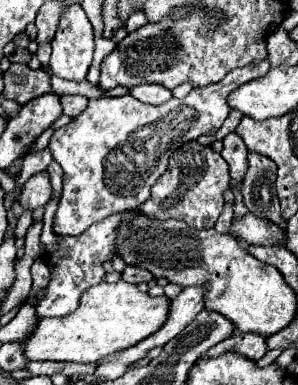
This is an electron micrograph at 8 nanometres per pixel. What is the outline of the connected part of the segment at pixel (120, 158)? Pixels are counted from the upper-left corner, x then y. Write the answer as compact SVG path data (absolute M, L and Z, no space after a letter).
M268 58L260 60L260 64L248 64L248 68L234 68L232 72L226 74L224 80L220 80L220 82L216 82L216 84L212 84L212 86L192 88L192 92L190 92L188 96L184 96L182 100L172 98L172 100L168 100L168 102L164 102L164 104L160 104L160 106L142 104L140 100L132 98L130 94L124 94L124 96L118 96L118 98L106 98L106 96L102 96L102 98L92 98L92 100L88 102L88 106L84 108L84 112L80 112L76 118L70 120L70 124L66 124L64 128L58 128L58 130L54 132L54 136L52 136L52 140L50 140L50 146L48 146L50 152L52 152L52 156L54 156L54 160L56 160L56 162L62 166L62 170L64 170L64 186L62 186L62 196L60 196L60 202L58 202L58 210L56 210L56 214L54 214L52 232L54 232L56 236L78 236L78 234L82 234L88 226L92 226L92 224L96 224L96 222L108 218L110 214L118 214L118 212L124 212L124 210L136 210L136 208L150 196L150 186L152 186L152 184L164 174L164 170L168 168L168 156L170 156L174 150L178 150L184 142L190 142L190 140L194 140L194 138L198 138L198 136L202 136L202 134L216 132L216 130L222 126L222 122L226 120L226 116L230 114L230 108L228 108L228 104L226 104L226 96L228 96L234 88L238 88L238 86L242 86L242 84L254 80L254 78L264 76L264 74L268 72L268 68L270 68Z

